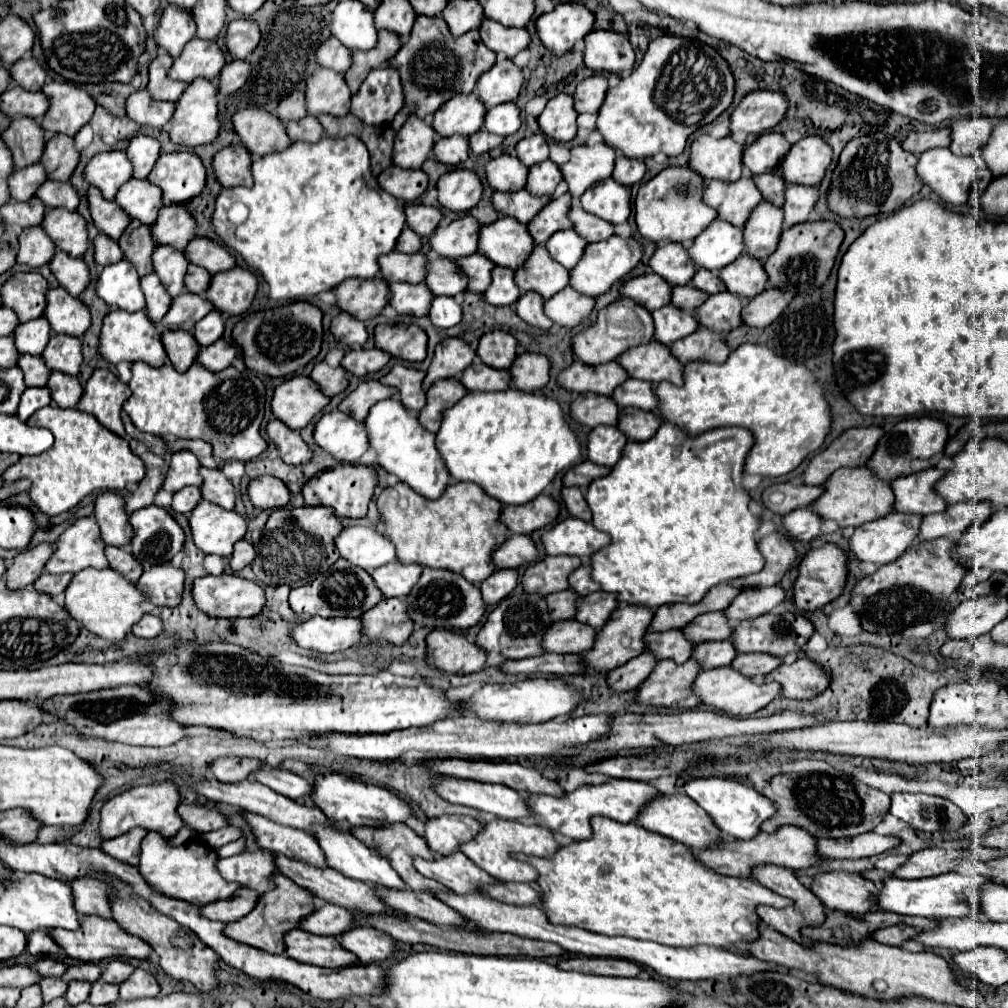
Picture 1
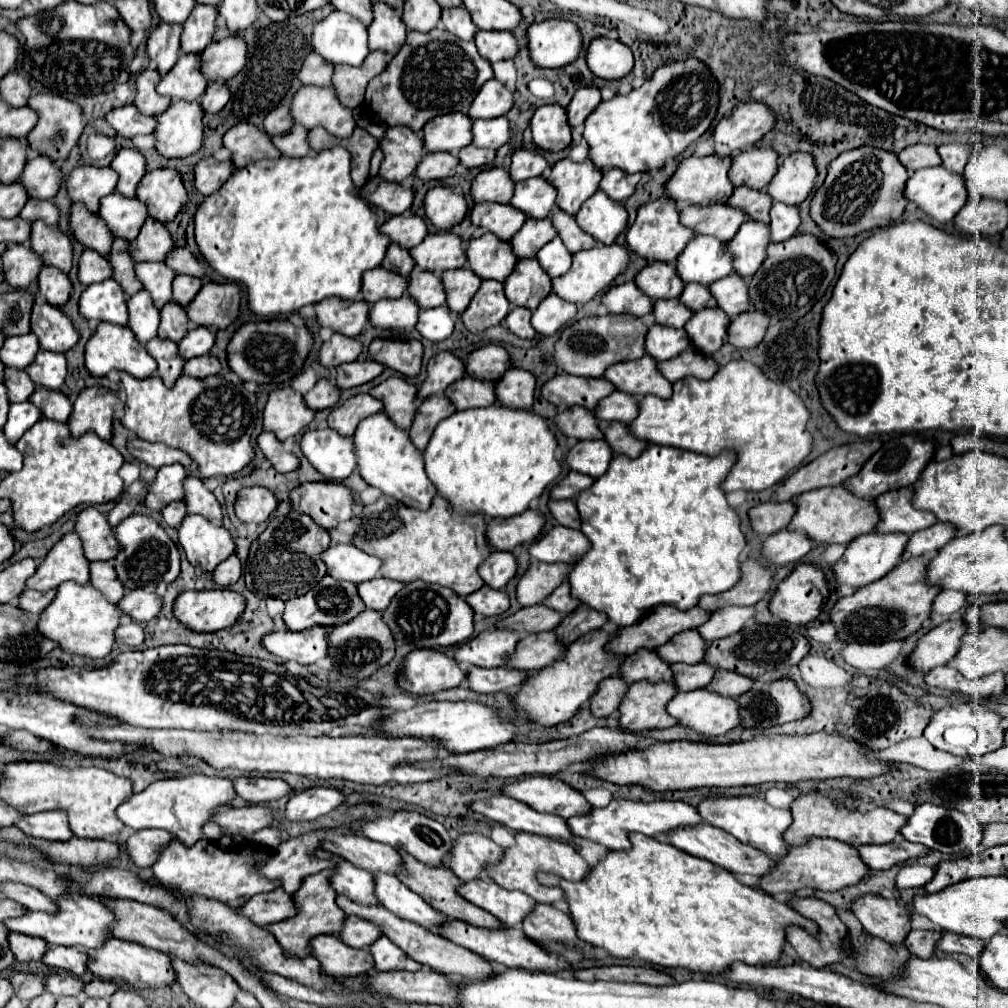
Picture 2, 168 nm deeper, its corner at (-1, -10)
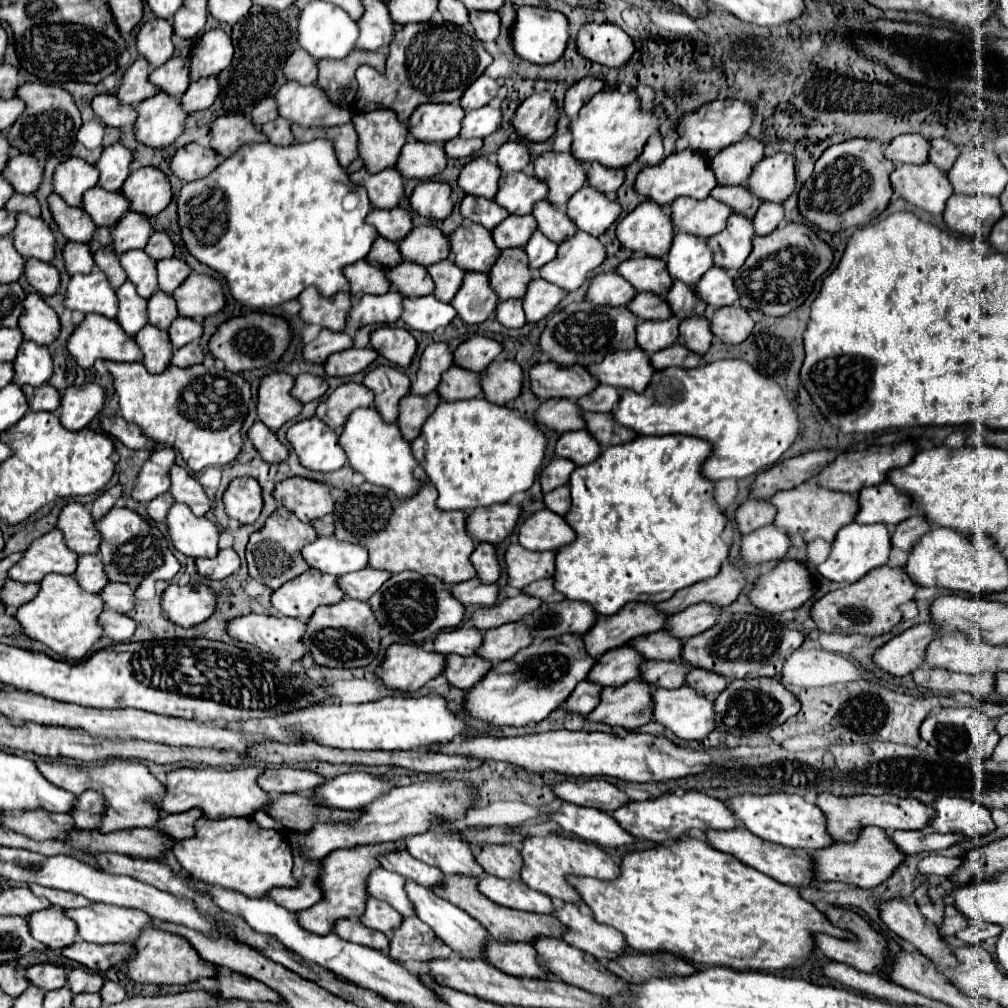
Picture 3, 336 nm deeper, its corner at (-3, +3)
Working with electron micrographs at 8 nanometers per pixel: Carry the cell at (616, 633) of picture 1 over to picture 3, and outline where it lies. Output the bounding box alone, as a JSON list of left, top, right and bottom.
[463,635,595,727]

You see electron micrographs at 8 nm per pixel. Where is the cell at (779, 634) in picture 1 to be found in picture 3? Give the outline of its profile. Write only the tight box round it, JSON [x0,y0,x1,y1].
[681,613,803,679]

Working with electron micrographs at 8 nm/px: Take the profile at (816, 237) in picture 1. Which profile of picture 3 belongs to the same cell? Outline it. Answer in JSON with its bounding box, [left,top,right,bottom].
[733,223,833,317]

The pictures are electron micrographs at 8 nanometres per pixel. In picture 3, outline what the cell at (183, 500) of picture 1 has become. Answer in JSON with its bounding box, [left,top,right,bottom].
[147,493,173,521]

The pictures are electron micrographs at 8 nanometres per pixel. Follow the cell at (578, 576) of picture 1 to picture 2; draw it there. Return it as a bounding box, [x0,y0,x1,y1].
[545,580,581,614]

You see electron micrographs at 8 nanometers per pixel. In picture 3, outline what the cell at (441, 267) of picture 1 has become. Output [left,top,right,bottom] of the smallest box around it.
[385,261,433,297]

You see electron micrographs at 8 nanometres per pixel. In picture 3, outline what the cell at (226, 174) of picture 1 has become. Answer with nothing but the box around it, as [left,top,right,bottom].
[169,143,219,183]

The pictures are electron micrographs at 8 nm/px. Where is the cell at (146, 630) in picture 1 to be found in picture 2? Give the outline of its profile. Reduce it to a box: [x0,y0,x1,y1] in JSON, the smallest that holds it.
[115,622,145,648]

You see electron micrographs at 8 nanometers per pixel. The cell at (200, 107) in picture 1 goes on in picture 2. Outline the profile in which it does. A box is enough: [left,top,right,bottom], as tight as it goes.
[155,100,205,158]

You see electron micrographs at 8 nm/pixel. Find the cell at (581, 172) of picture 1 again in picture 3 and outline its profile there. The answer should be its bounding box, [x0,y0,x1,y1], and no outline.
[533,153,585,211]

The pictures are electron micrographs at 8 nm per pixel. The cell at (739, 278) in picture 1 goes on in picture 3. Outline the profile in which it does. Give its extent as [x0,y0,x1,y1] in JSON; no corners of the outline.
[695,267,737,309]

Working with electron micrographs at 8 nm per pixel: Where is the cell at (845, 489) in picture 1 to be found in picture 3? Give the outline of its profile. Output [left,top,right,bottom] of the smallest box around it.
[769,479,859,543]

